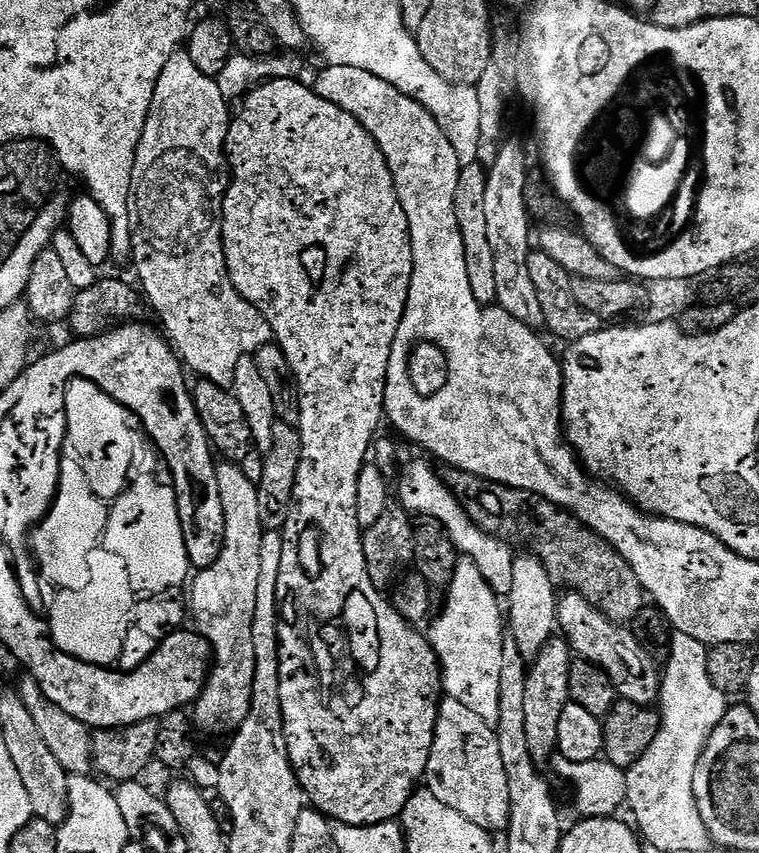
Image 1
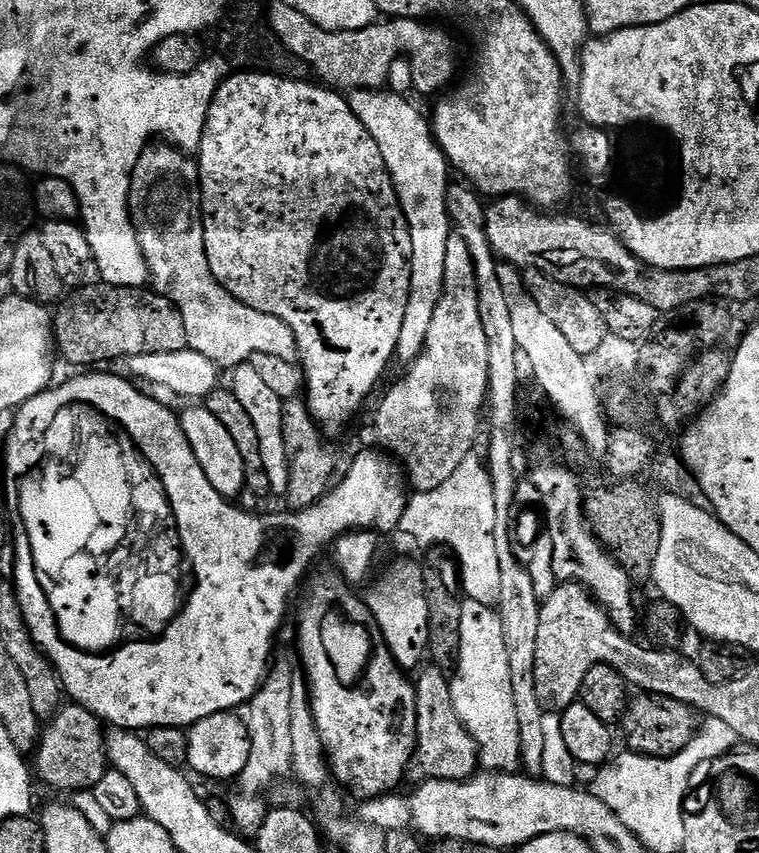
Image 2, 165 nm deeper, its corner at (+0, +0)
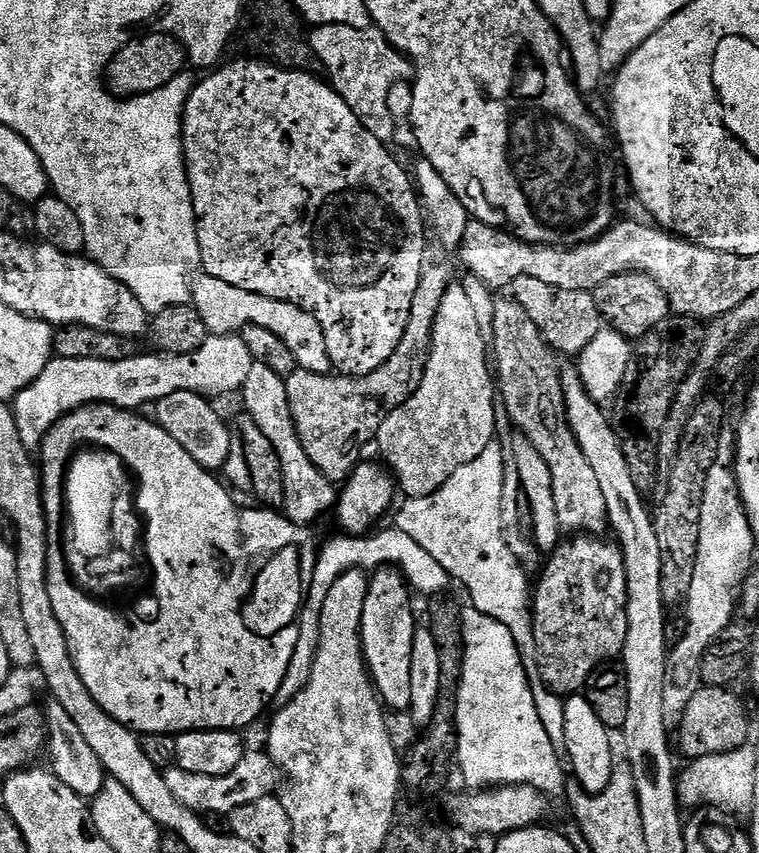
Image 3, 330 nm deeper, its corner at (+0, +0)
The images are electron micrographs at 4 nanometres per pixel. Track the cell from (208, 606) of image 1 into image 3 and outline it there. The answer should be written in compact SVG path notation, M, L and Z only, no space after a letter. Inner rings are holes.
M196 392L170 394L156 401L154 419L160 428L170 434L170 438L174 438L174 442L178 442L178 446L182 446L182 450L186 450L186 454L190 454L190 458L194 458L194 462L216 474L234 451L234 436L229 425L227 428L223 418L208 404L211 403Z

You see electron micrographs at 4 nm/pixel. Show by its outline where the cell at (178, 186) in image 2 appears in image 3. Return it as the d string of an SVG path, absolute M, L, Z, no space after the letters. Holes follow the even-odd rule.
M204 274L198 280L198 290L193 291L191 305L202 314L202 322L206 322L209 333L213 336L231 336L243 333L250 325L262 326L278 334L294 354L297 365L314 374L329 375L333 371L330 362L330 350L326 350L326 334L314 318L306 310L294 306L290 302L282 302L265 296L253 297L250 292L240 292L238 286L230 286L230 282L222 282L222 278Z

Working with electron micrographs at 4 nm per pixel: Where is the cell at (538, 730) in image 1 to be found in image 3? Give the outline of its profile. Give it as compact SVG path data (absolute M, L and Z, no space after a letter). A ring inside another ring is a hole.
M576 534L565 539L549 555L553 555L549 560L547 557L542 568L544 577L541 578L537 590L536 587L534 590L532 629L540 659L540 670L542 678L555 693L579 693L593 679L597 669L604 666L599 664L604 664L615 656L617 659L624 650L628 629L628 591L624 555L620 552L619 543L604 539L608 538L597 538L592 534Z

